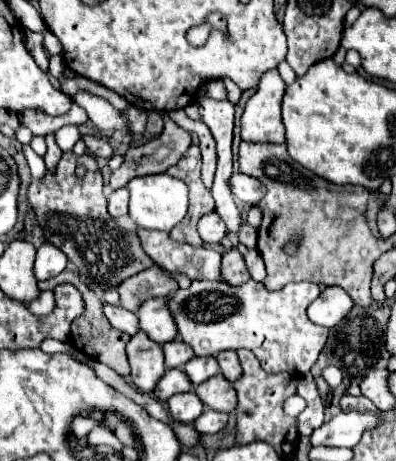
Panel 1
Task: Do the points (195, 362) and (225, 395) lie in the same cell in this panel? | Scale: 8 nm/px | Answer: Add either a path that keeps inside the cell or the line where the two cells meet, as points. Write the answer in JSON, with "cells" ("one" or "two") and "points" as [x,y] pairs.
{"cells":"two","points":[[195,386],[204,383],[204,381],[220,372]]}

